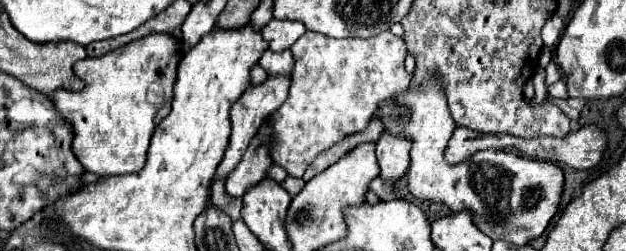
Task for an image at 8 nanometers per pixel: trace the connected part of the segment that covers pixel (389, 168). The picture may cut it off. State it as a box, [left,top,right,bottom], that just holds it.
[376,131,412,179]

